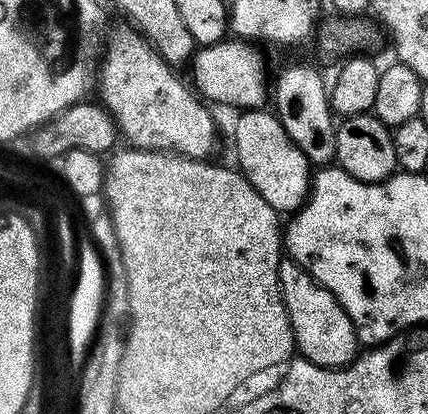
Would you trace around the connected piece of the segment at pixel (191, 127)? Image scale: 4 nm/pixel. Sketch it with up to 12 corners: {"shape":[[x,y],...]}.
{"shape":[[141,33],[100,61],[101,104],[135,149],[206,159],[214,117]]}

